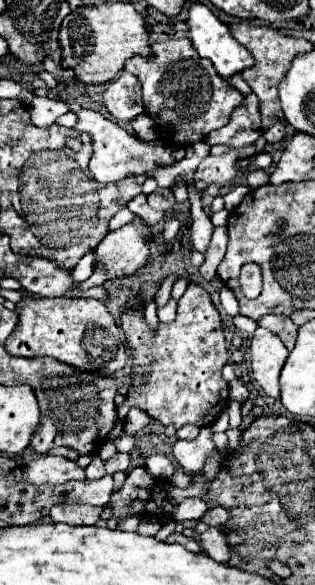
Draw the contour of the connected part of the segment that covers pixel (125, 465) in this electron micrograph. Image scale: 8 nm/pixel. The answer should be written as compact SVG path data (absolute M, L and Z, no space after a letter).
M116 454L110 460L106 460L106 472L126 472L130 468L130 454Z

